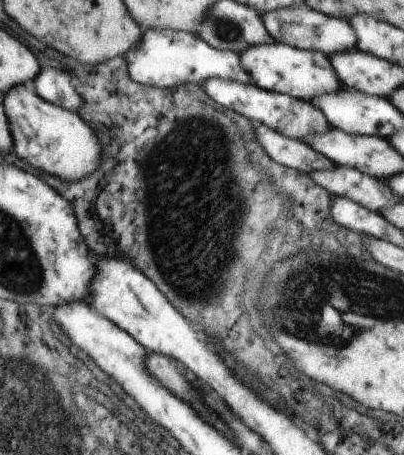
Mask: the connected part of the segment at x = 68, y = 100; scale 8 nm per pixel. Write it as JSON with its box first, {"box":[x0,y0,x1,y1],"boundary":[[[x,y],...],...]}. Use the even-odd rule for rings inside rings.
{"box":[32,67,87,113],"boundary":[[[54,67],[43,69],[32,86],[50,103],[74,112],[80,113],[84,105],[87,105],[87,101],[84,101],[83,95],[74,85],[72,75],[64,69],[54,69]]]}

